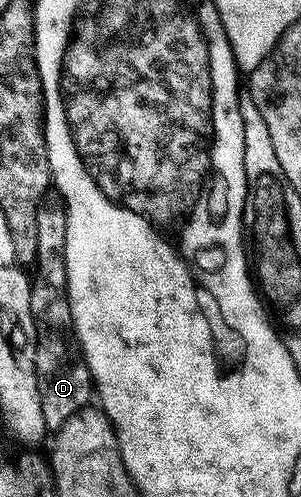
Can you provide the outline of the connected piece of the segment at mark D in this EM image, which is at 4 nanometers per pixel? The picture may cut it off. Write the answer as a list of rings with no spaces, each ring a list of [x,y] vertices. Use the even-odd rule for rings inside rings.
[[[35,295],[31,298],[31,311],[35,315],[35,374],[41,395],[41,415],[48,430],[58,431],[73,414],[92,404],[91,369],[83,358],[66,300],[59,299],[51,306],[45,298]]]

